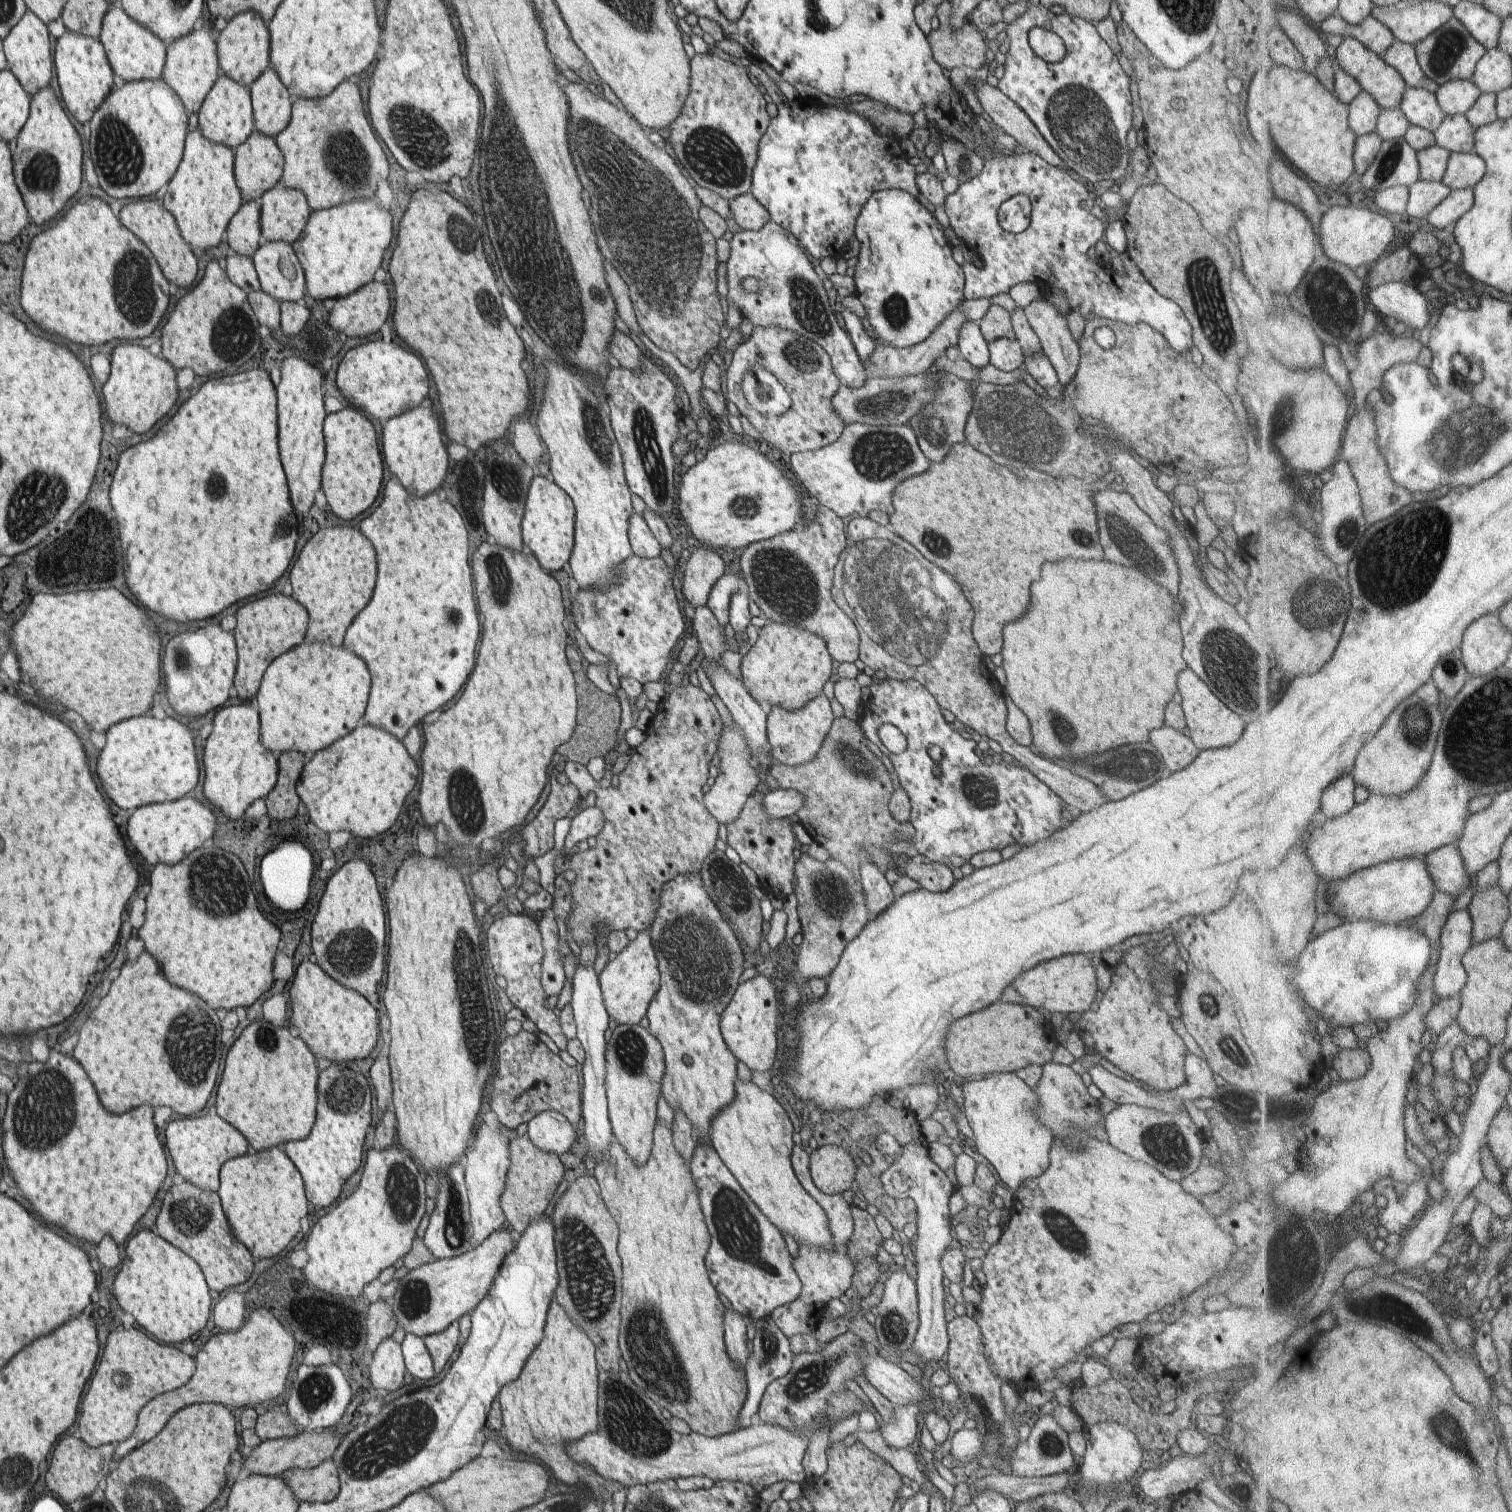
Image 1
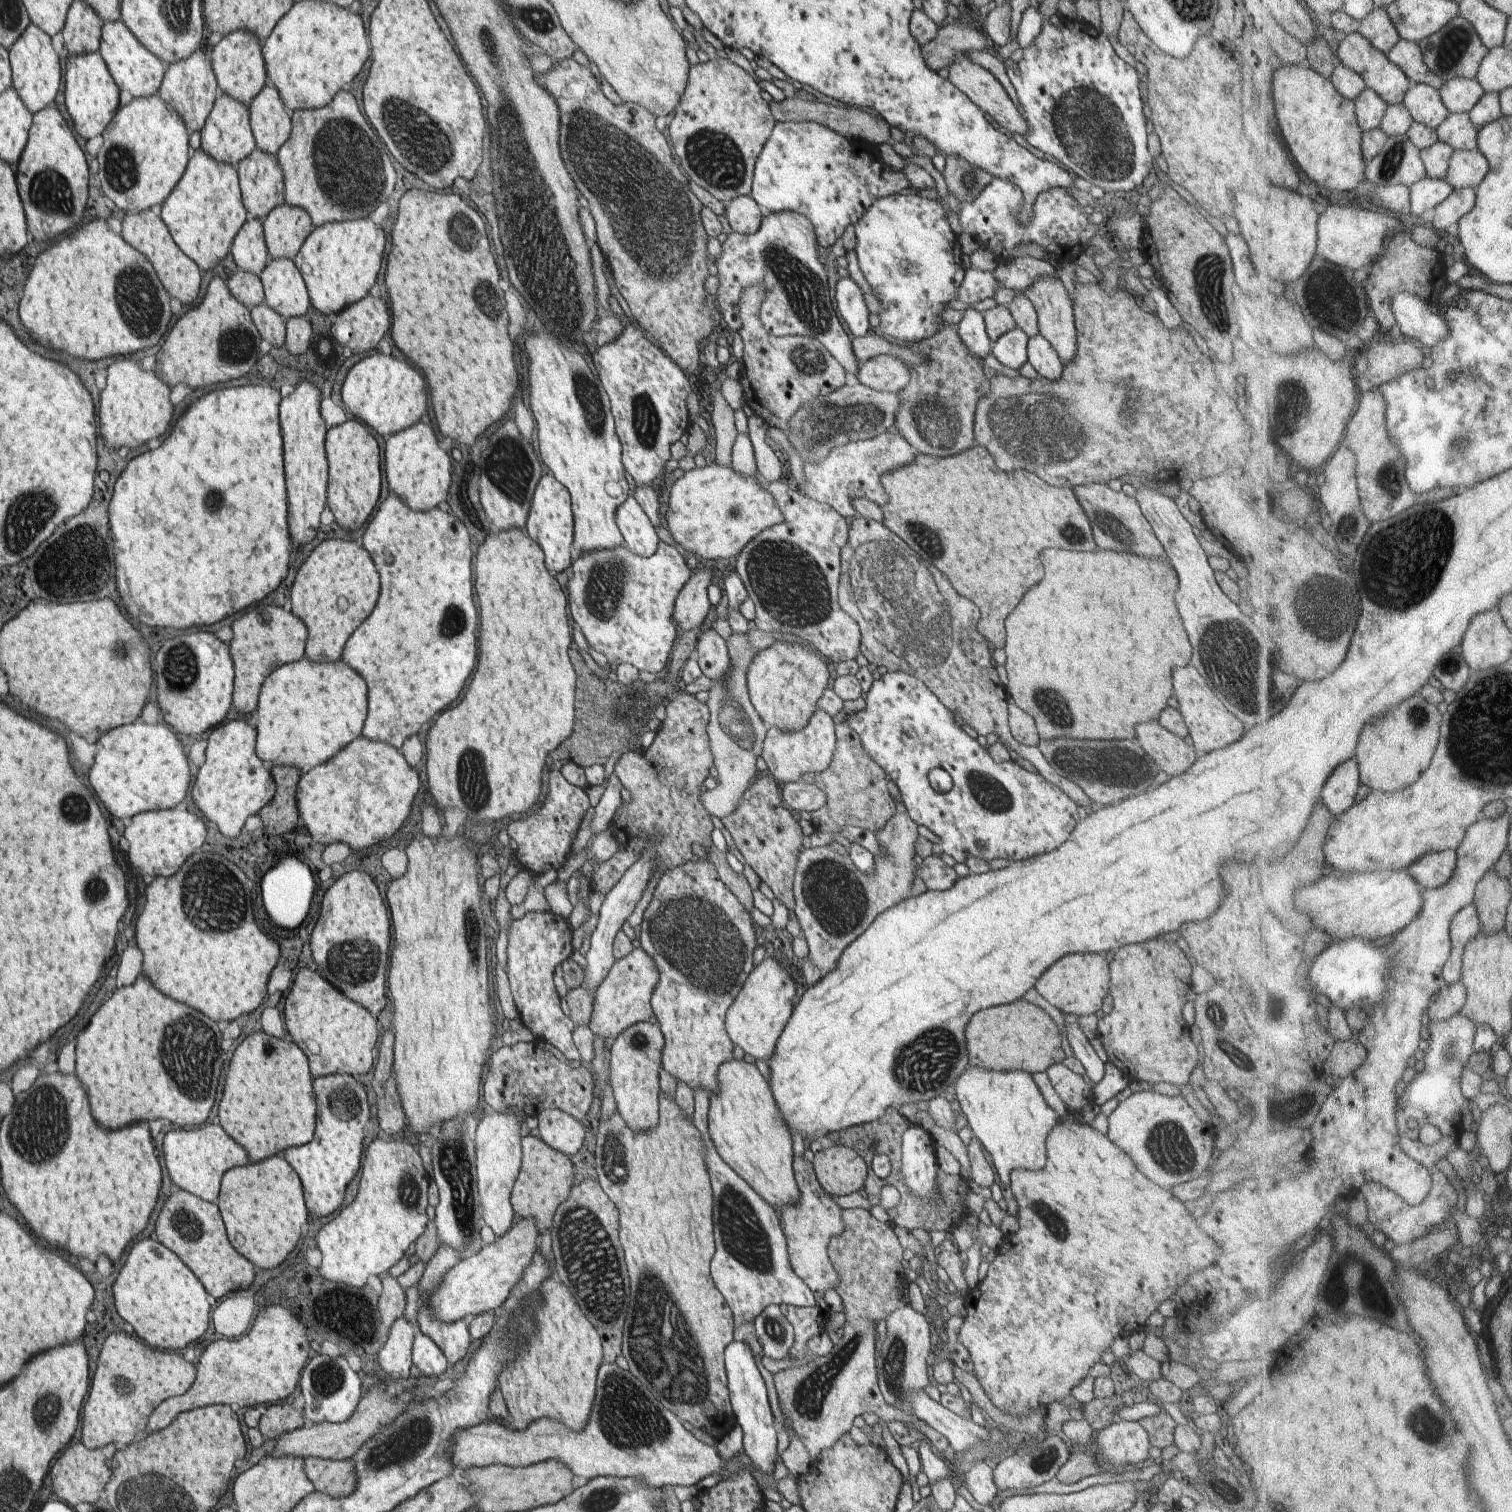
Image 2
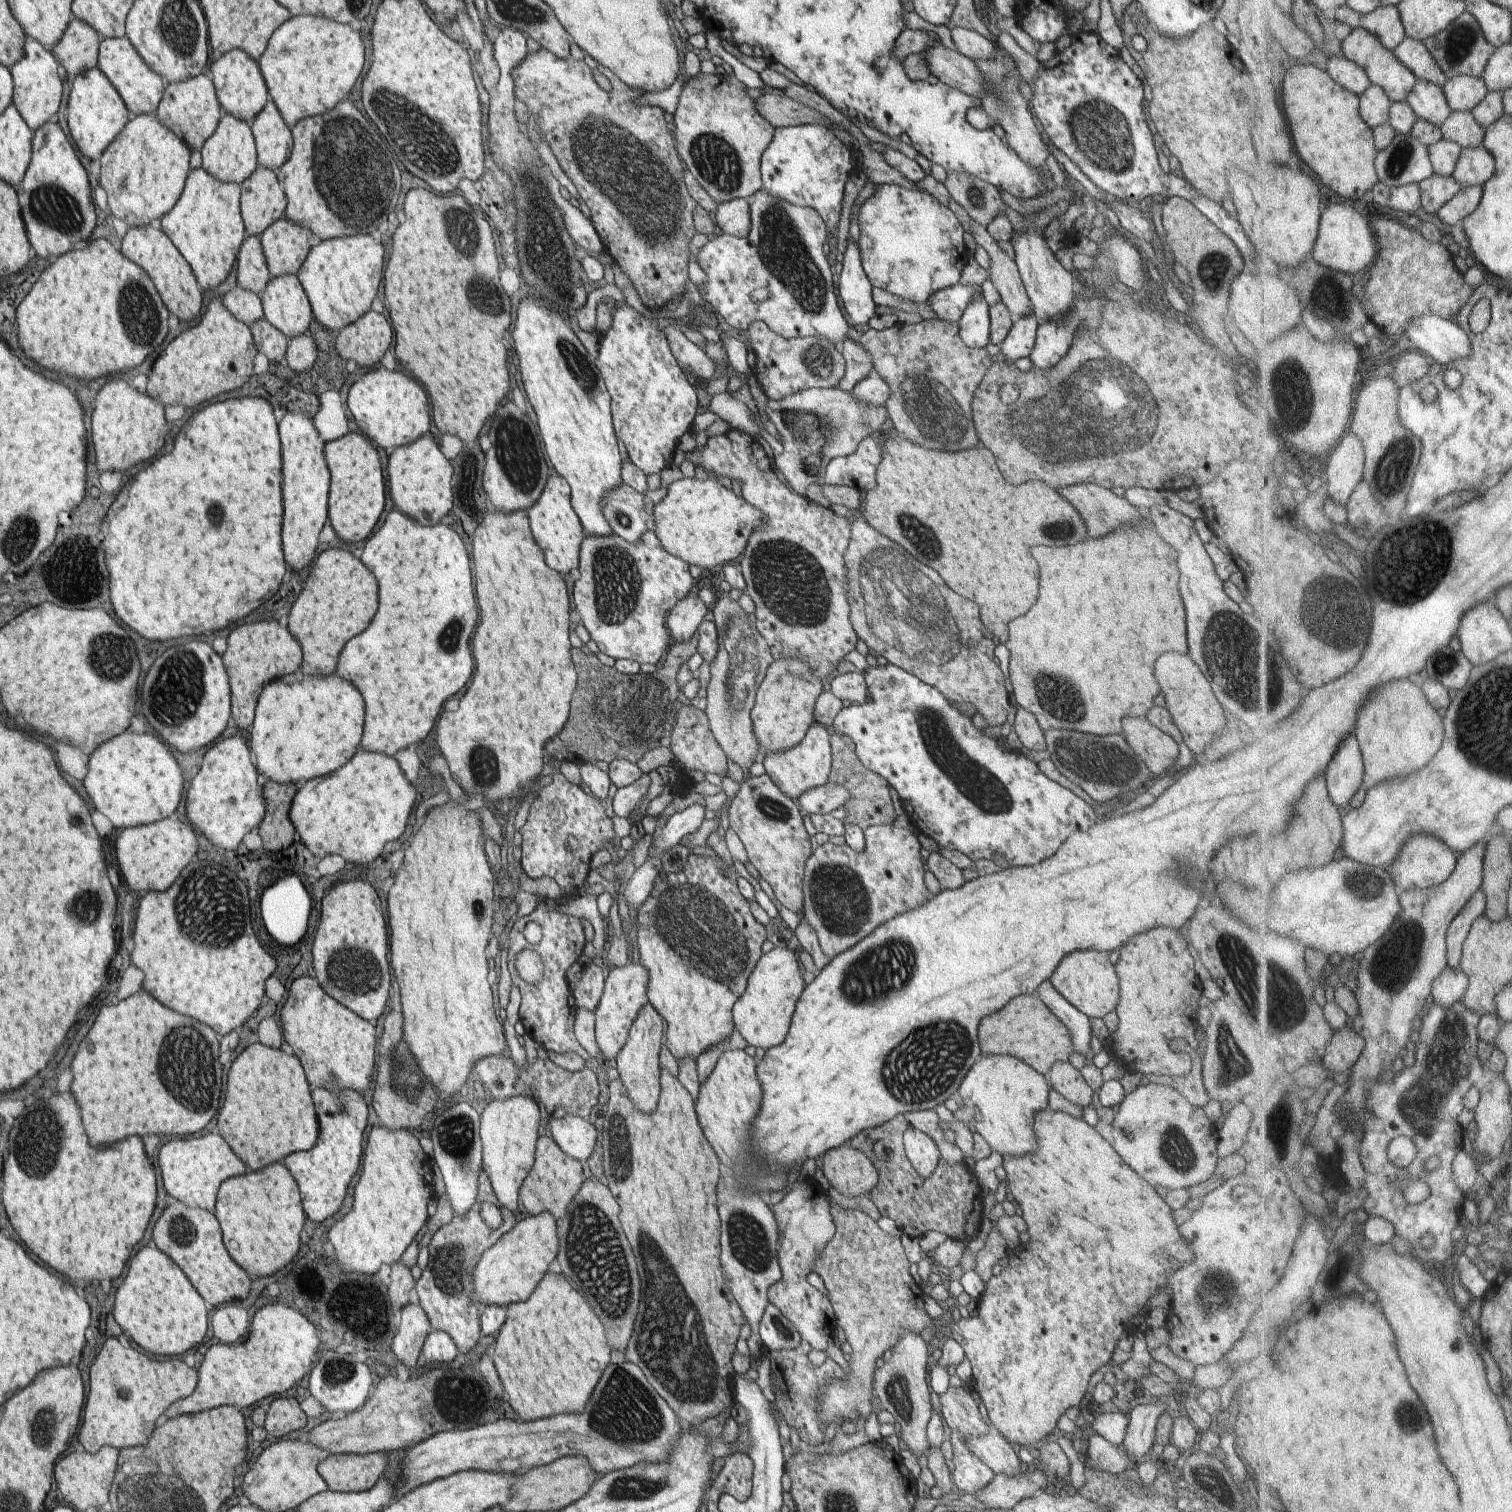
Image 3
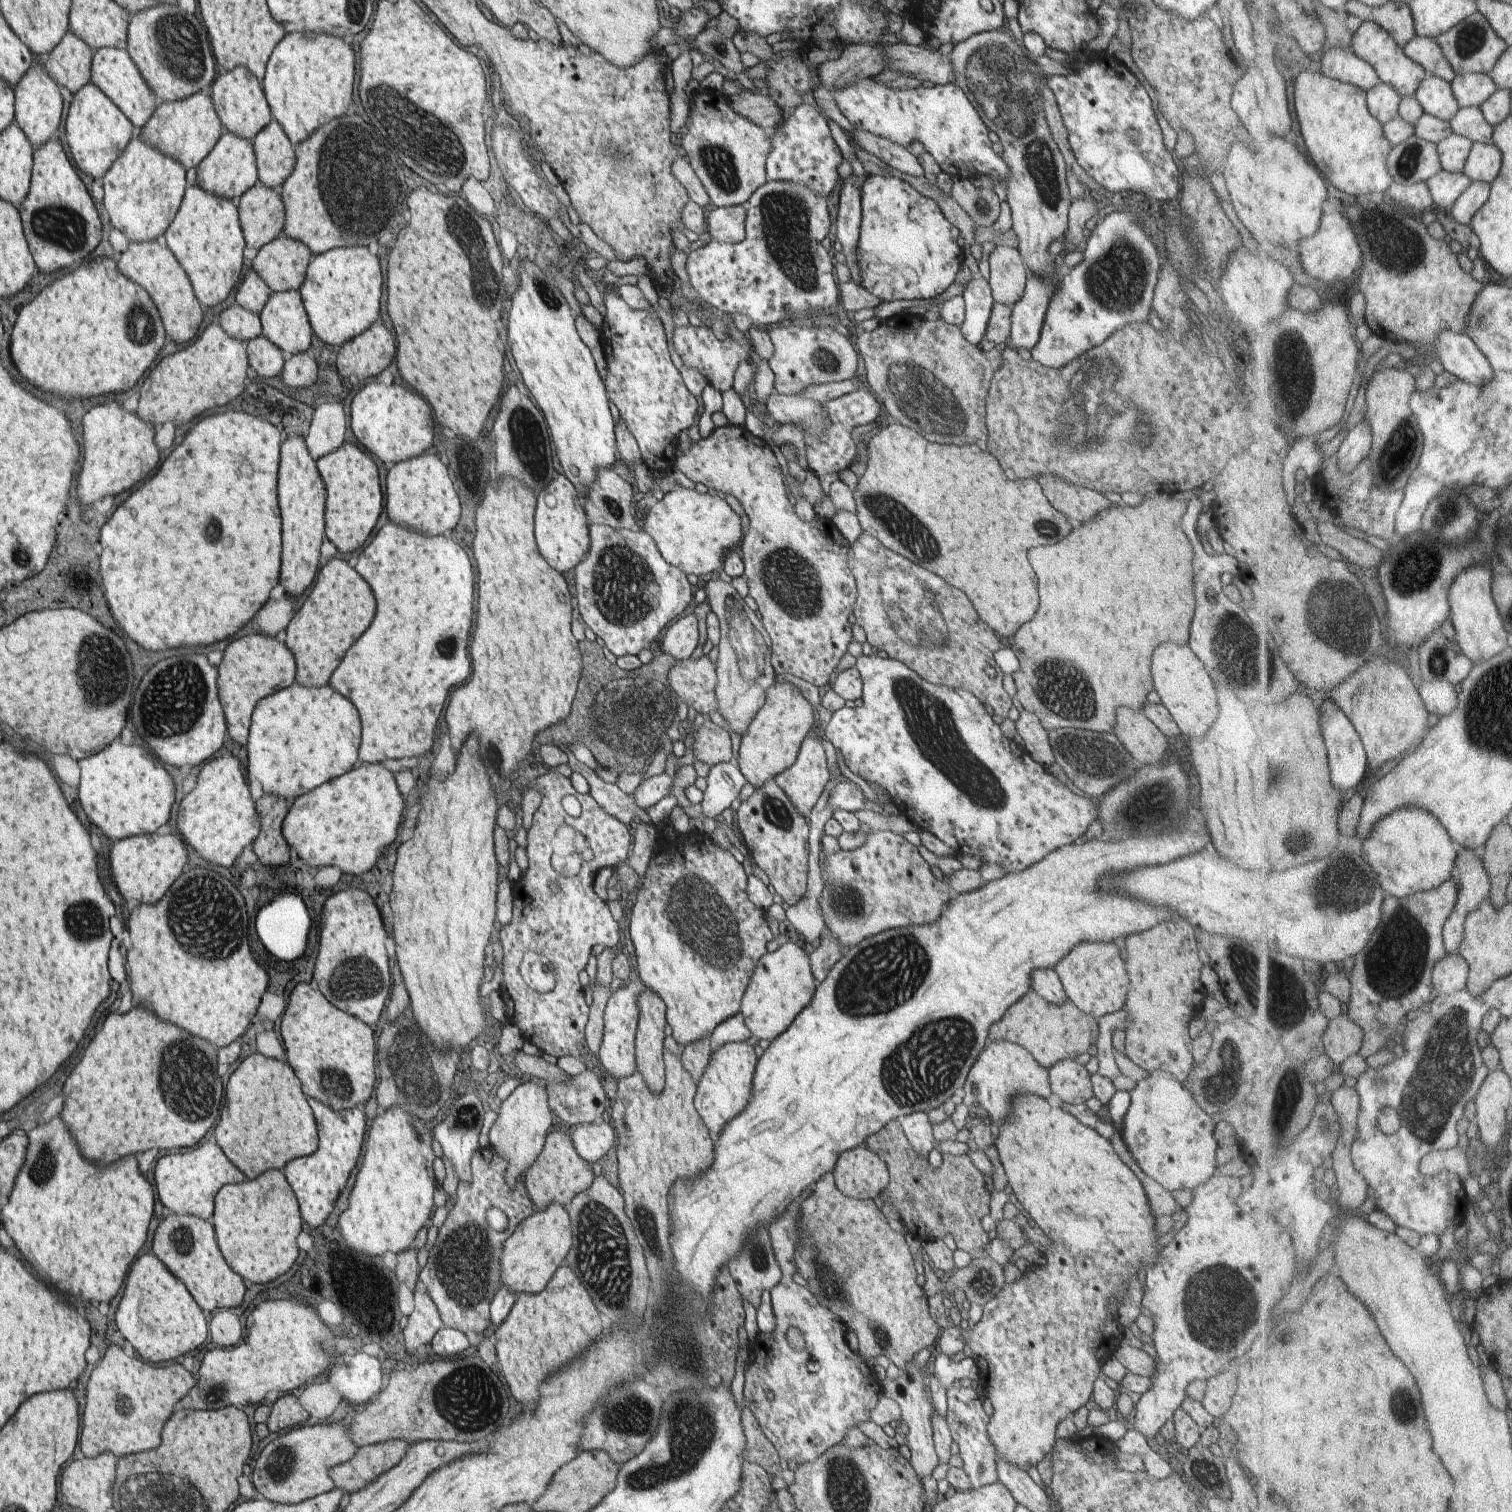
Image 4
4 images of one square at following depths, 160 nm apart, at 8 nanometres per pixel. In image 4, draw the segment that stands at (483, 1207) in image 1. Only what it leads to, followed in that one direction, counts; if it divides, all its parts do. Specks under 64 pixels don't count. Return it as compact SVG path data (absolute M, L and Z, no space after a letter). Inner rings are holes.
M534 1077L522 1080L510 1096L500 1103L500 1107L498 1118L489 1130L489 1144L508 1163L507 1183L513 1187L515 1180L523 1176L525 1170L538 1158L547 1134L553 1130L554 1118L546 1082L537 1082Z

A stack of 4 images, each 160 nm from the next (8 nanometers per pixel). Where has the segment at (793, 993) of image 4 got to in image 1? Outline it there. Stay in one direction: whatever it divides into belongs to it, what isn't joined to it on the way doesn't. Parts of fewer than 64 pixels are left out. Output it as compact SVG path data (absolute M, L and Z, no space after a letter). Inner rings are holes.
M759 974L738 985L732 1000L721 1014L719 1027L723 1039L732 1054L750 1070L766 1072L777 1069L777 1034L783 1016L781 994L770 978Z

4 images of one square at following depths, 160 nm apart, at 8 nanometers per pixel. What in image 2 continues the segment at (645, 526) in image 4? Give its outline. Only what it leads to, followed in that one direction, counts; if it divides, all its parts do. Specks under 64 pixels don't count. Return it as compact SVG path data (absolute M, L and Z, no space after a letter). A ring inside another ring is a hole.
M716 462L686 471L668 491L665 518L675 544L680 544L688 554L692 552L701 563L738 556L748 541L784 520L773 496L761 487L761 482L759 474L746 478L736 474L731 465L719 466Z

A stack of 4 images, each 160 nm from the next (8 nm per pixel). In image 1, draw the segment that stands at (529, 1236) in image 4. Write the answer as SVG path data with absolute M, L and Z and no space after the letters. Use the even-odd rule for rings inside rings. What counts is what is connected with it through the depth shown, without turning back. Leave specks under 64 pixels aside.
M502 1228L472 1250L449 1259L436 1259L409 1271L389 1299L397 1326L404 1328L407 1334L425 1337L446 1330L454 1321L458 1322L488 1294L504 1259L515 1249L516 1240L518 1238L510 1228Z

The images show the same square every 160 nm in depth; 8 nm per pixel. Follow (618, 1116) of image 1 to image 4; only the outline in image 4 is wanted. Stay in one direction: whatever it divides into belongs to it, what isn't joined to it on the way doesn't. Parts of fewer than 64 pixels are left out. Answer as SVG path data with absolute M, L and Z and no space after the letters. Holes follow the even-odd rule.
M645 988L638 996L639 1018L634 1040L636 1070L650 1092L660 1094L665 1086L663 1045L666 1006L662 998Z

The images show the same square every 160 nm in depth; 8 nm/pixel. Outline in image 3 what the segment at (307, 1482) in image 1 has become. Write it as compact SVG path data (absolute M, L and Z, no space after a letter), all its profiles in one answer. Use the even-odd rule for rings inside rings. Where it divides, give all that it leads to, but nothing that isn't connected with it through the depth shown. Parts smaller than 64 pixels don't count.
M380 1451L366 1454L331 1454L318 1469L330 1490L359 1493L376 1485L388 1466L389 1454L387 1451Z

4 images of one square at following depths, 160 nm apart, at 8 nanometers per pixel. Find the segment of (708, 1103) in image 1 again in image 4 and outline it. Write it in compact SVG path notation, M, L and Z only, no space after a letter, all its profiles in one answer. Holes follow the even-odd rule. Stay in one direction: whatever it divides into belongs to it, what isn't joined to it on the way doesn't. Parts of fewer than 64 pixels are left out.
M708 835L702 836L702 844L682 844L682 848L676 848L672 860L666 862L666 864L656 864L656 862L650 861L646 870L644 883L642 888L640 888L640 892L638 892L638 898L636 898L636 904L632 908L632 916L630 916L630 938L636 950L636 962L638 963L640 980L645 988L650 988L652 992L656 992L662 998L662 1002L666 1006L665 1018L673 1031L671 1037L680 1046L686 1046L702 1040L706 1036L711 1036L724 1020L728 1020L728 1018L740 1013L741 1001L754 970L760 958L767 954L766 946L768 942L774 939L766 922L765 910L754 906L748 898L746 893L747 878L743 864L740 864L729 850L718 848Z

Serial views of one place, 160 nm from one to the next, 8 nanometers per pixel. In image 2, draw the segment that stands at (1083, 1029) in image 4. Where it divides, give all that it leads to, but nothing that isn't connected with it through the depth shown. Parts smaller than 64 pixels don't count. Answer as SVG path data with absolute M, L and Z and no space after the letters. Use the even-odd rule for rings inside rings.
M1019 998L1006 1006L993 1006L988 1010L980 1010L972 1020L968 1022L968 1030L965 1030L968 1052L970 1052L970 1064L972 1066L986 1067L997 1071L1023 1070L1030 1074L1045 1072L1052 1065L1062 1063L1066 1058L1062 1049L1062 1038L1058 1026L1044 1009Z

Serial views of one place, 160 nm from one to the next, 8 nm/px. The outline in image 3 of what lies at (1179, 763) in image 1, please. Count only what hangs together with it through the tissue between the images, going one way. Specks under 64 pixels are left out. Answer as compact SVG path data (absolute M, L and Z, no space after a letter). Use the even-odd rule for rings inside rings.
M1125 716L1122 722L1123 737L1150 772L1164 776L1176 769L1179 754L1176 741L1162 729L1148 722L1146 716Z

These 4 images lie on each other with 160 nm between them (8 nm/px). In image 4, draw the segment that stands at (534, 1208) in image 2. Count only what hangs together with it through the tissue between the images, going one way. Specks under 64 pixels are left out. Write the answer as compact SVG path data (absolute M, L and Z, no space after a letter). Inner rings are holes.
M559 1128L550 1130L547 1134L543 1149L532 1166L525 1170L523 1178L536 1209L543 1211L551 1202L559 1202L563 1207L568 1208L571 1200L593 1183L595 1175L590 1163L578 1154L570 1132Z

